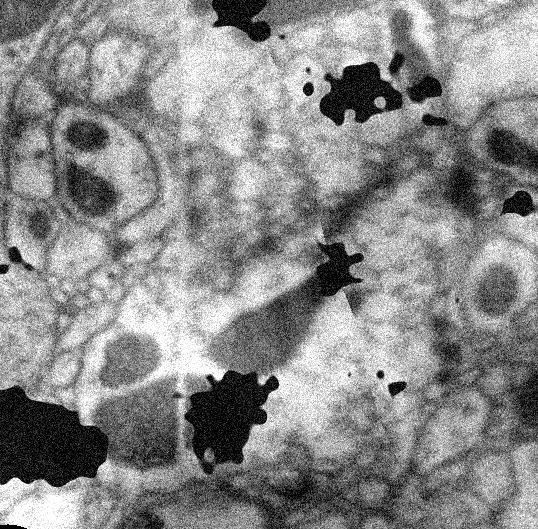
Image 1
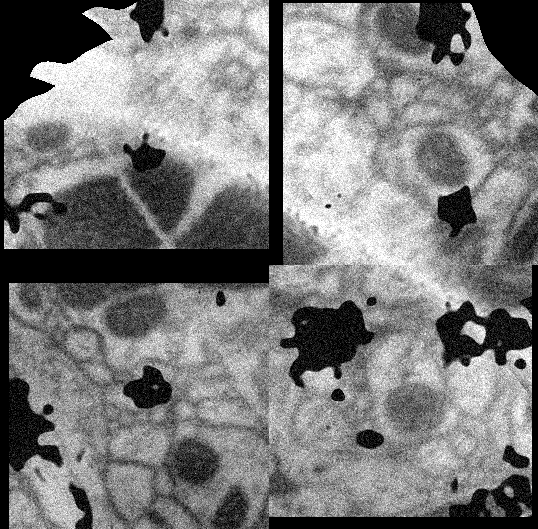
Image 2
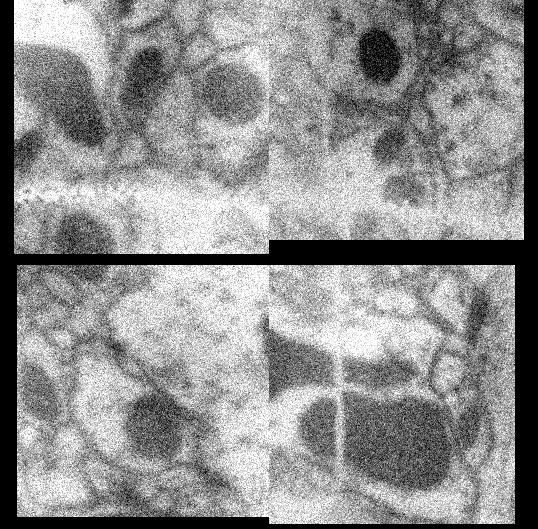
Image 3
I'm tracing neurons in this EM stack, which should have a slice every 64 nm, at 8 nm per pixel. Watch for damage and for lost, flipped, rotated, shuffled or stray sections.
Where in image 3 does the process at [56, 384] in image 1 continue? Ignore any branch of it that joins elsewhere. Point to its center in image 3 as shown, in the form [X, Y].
[452, 370]

